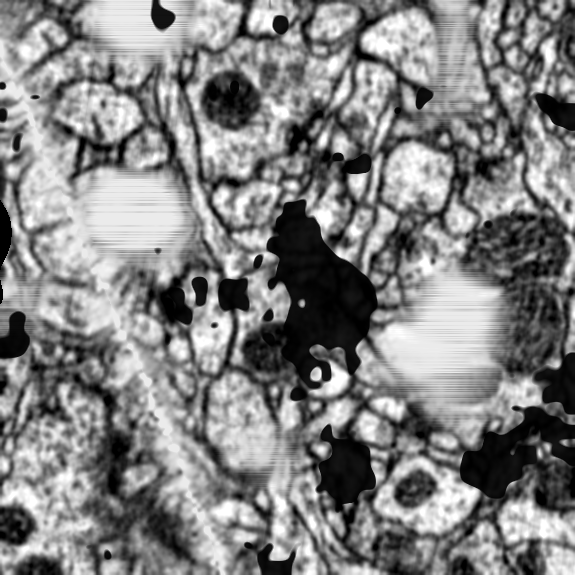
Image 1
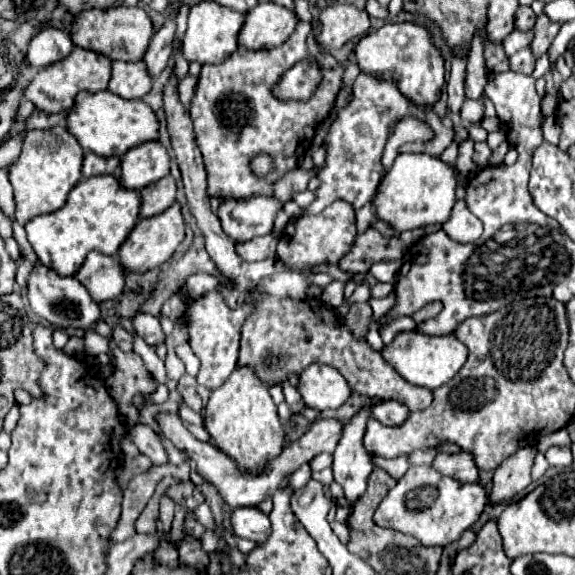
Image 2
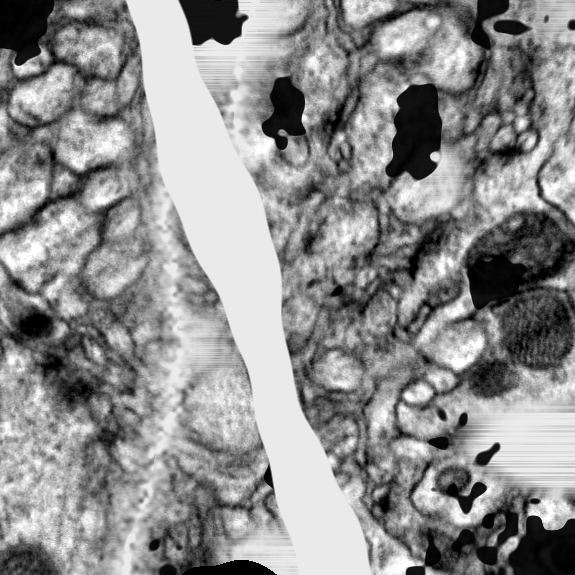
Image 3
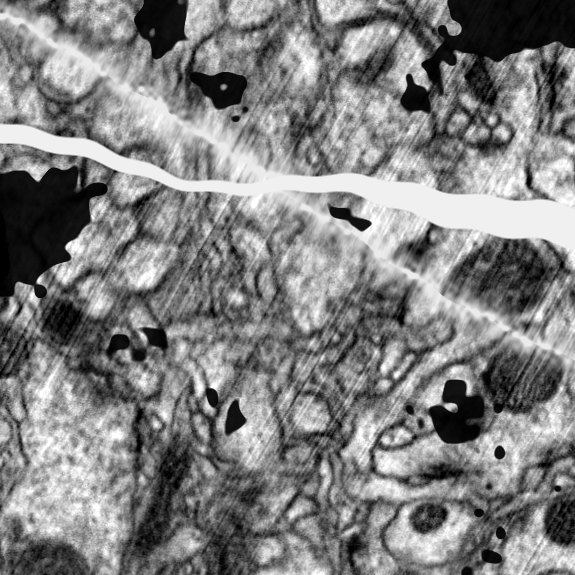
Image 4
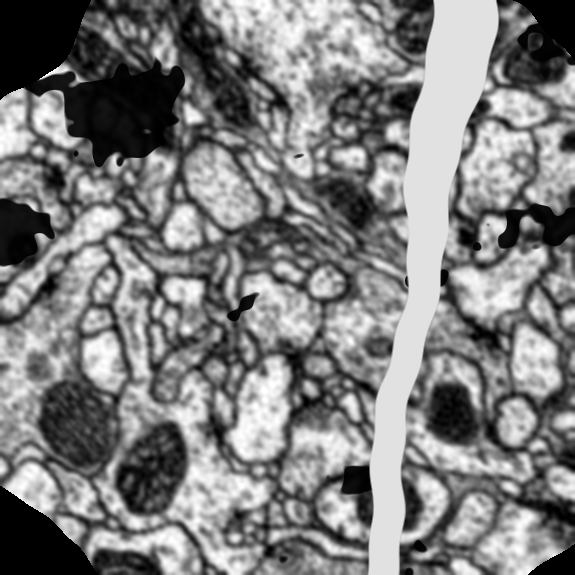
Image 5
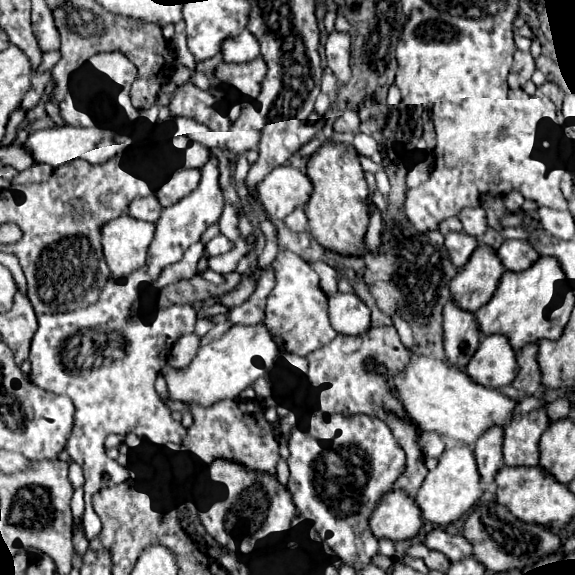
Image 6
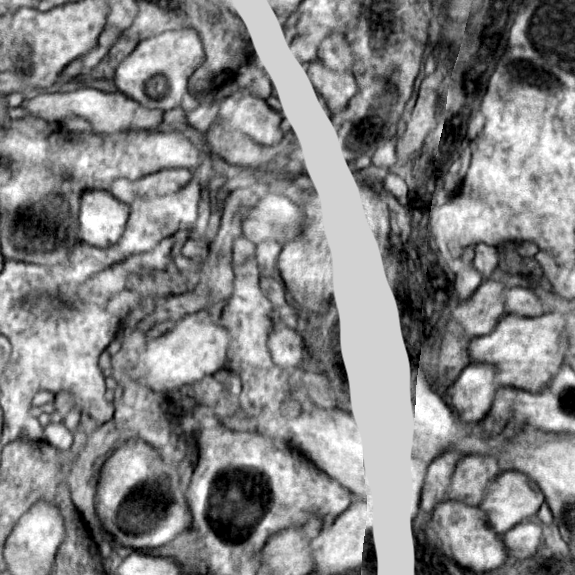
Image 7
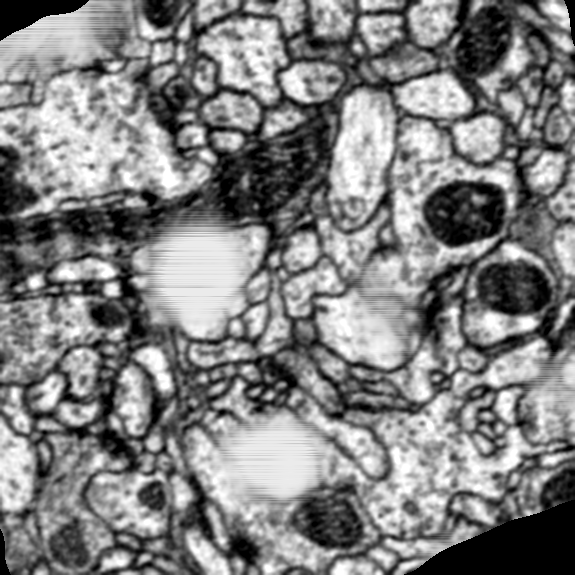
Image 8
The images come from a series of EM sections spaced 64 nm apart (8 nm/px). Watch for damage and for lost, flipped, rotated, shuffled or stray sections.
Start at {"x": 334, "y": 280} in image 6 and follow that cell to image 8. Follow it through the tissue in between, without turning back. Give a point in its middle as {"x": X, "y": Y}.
{"x": 257, "y": 290}

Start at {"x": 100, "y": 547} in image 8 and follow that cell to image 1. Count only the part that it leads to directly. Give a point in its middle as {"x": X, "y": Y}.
{"x": 385, "y": 544}

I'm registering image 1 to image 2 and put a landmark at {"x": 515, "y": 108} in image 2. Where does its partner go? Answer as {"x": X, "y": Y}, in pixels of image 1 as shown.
{"x": 511, "y": 99}

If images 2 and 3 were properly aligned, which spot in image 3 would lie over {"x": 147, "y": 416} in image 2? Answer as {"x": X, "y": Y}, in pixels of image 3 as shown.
{"x": 128, "y": 431}

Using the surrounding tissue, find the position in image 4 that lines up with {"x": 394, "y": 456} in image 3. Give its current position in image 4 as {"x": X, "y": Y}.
{"x": 366, "y": 496}

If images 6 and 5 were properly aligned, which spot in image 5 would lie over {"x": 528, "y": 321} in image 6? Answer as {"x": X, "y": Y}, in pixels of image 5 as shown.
{"x": 503, "y": 177}

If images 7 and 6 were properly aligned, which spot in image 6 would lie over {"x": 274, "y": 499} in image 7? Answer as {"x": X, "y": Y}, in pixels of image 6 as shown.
{"x": 373, "y": 462}

